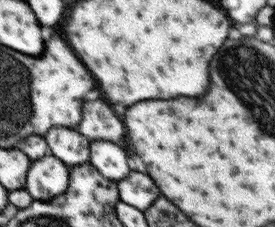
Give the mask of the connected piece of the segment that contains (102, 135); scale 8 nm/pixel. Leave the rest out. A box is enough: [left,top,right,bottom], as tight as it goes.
[75,99,125,143]

